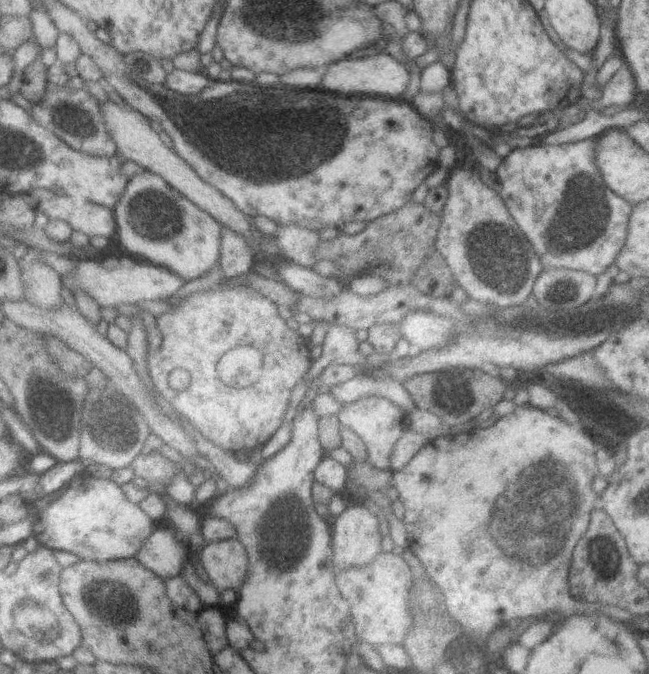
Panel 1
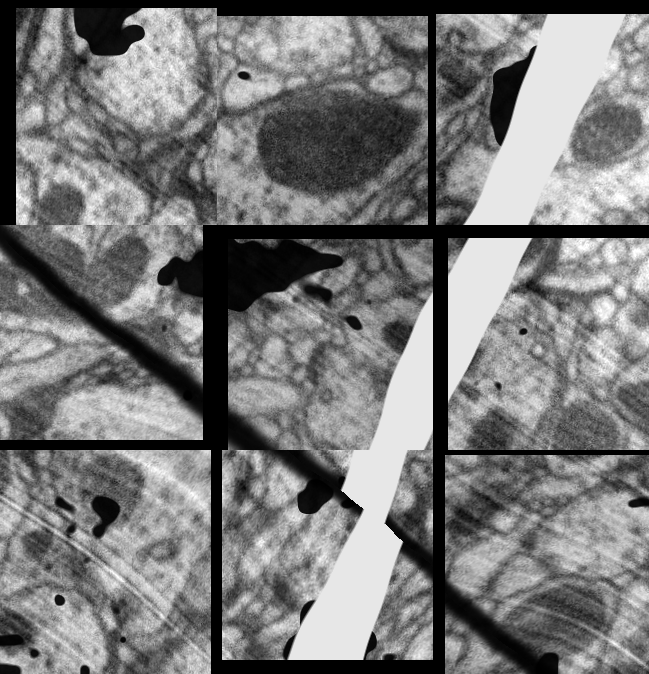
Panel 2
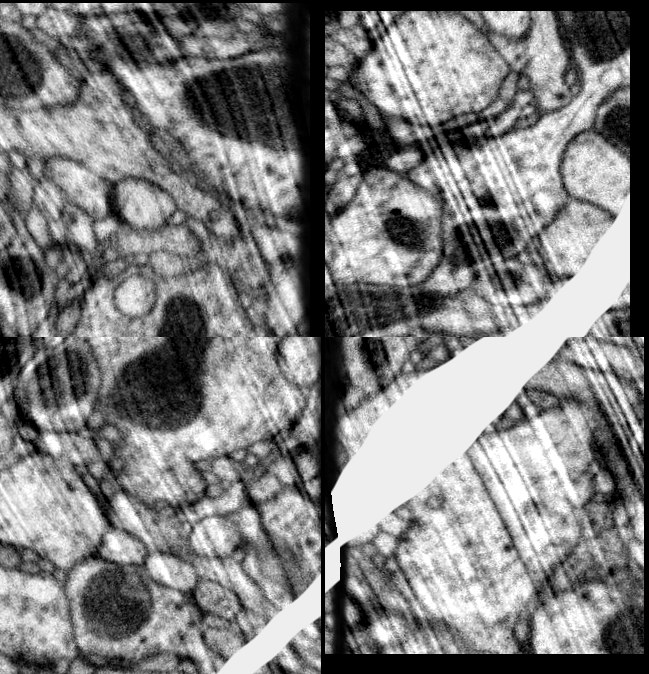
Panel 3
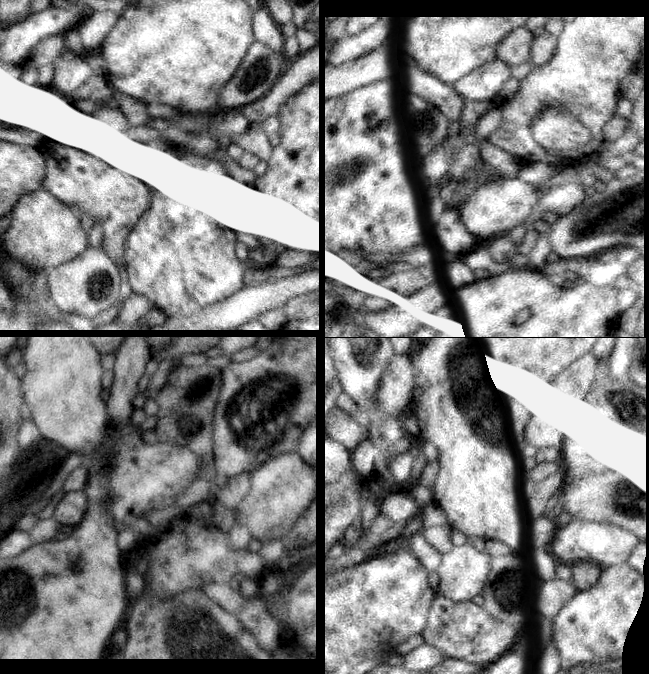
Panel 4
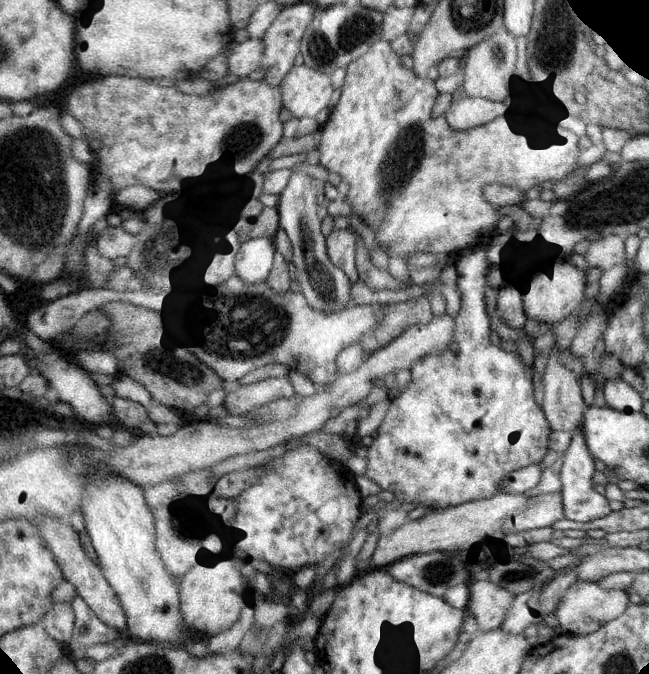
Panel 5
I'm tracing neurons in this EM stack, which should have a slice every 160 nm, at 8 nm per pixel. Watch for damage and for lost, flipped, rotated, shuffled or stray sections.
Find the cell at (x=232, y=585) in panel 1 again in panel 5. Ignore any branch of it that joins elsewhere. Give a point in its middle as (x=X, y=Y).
(x=305, y=92)

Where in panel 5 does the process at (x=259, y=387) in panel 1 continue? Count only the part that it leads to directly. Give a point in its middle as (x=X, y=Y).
(x=418, y=183)

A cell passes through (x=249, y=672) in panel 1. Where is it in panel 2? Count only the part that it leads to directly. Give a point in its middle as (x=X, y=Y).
(x=424, y=648)

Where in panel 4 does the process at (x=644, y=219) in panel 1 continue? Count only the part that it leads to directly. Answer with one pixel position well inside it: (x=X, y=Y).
(x=47, y=231)

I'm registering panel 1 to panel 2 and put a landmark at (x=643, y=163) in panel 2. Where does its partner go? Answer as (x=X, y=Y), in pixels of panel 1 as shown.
(x=29, y=141)

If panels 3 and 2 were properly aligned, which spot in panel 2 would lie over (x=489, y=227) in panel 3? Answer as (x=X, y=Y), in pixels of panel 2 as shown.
(x=57, y=263)

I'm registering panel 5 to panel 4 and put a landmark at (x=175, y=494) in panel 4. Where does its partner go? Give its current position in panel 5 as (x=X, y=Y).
(x=100, y=316)

